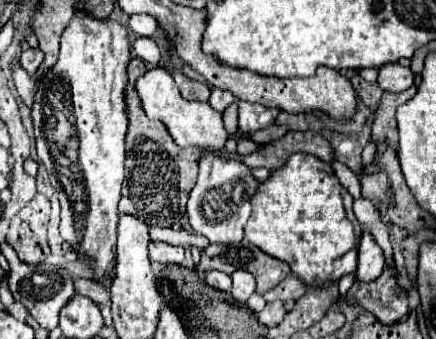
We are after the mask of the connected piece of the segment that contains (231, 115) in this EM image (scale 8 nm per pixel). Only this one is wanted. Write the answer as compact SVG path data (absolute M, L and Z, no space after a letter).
M236 102L226 108L223 113L224 125L228 133L233 136L238 126L238 108Z

